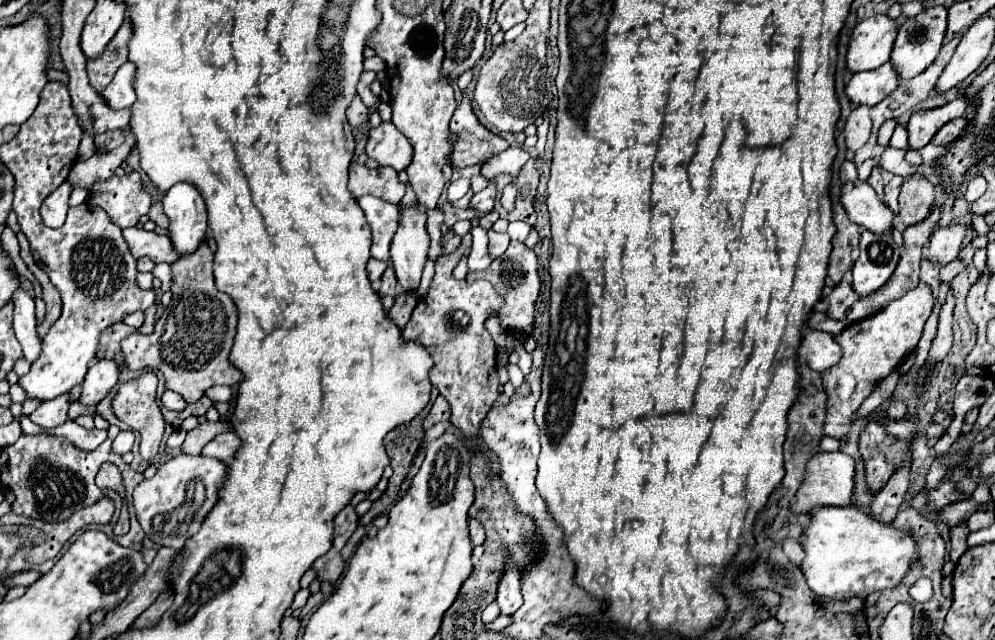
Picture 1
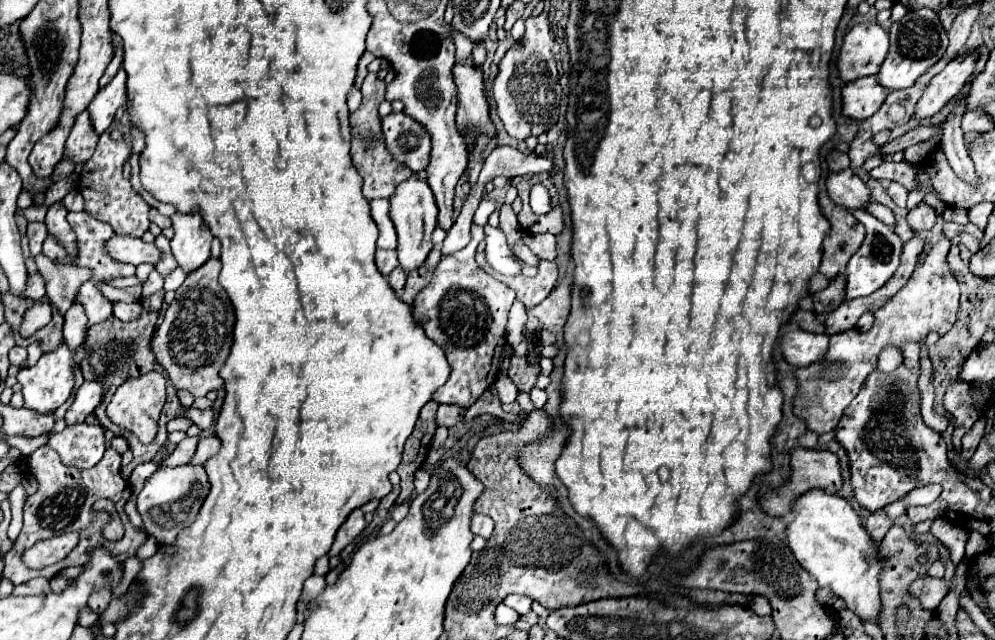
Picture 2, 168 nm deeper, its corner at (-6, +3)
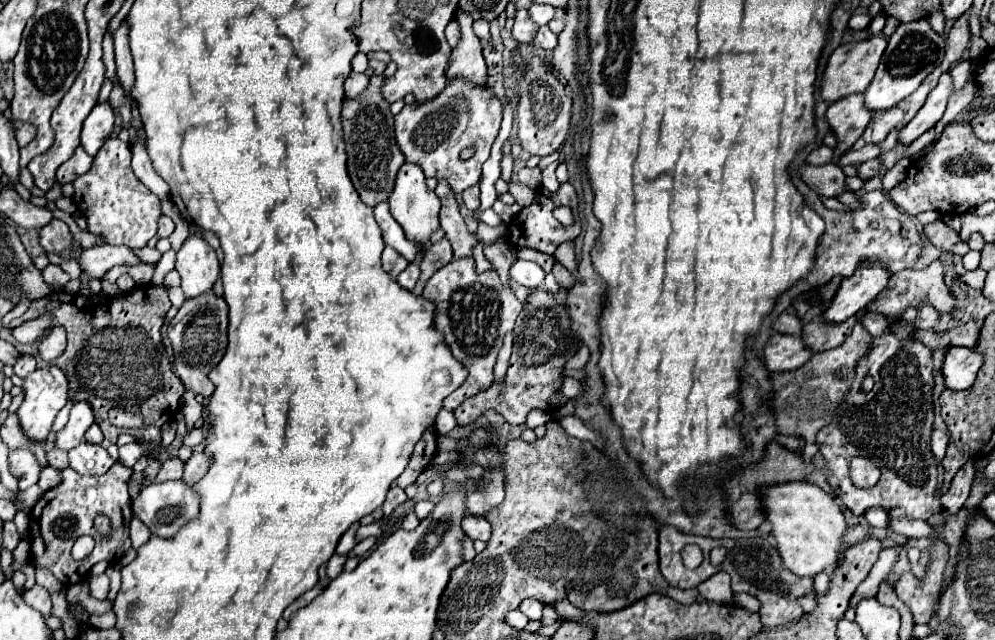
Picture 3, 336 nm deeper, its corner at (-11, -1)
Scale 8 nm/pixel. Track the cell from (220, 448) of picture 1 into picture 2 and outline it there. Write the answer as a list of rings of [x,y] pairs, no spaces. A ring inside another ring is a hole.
[[[208,436],[208,438],[202,438],[198,442],[198,448],[190,460],[190,464],[204,464],[208,460],[208,456],[216,454],[216,450],[220,450],[220,440],[216,440],[216,436]]]

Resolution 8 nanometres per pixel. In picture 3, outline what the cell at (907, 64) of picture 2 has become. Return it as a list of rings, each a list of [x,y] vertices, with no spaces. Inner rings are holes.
[[[925,18],[913,20],[907,24],[899,24],[899,28],[891,34],[887,50],[881,58],[881,64],[875,72],[871,86],[865,90],[865,104],[869,110],[887,110],[899,104],[903,98],[911,96],[919,84],[941,64],[945,56],[945,38],[929,26]]]

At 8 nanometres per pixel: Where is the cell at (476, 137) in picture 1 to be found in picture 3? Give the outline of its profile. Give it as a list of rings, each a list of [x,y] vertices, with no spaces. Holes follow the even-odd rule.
[[[461,10],[457,12],[457,22],[461,26],[461,42],[453,48],[453,54],[447,64],[447,80],[463,78],[467,82],[473,82],[477,86],[487,84],[487,66],[483,58],[483,46],[479,38],[473,34],[473,20],[463,14]]]

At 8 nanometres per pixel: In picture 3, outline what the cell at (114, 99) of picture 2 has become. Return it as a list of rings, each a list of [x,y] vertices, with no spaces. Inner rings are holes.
[[[99,102],[91,110],[81,132],[81,146],[87,150],[87,154],[91,156],[97,154],[97,150],[113,132],[113,122],[115,122],[115,110],[111,102]]]

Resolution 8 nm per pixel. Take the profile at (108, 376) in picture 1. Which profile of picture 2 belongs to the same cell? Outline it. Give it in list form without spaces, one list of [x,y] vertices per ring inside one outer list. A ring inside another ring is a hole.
[[[96,380],[84,382],[84,384],[78,388],[76,400],[74,400],[72,406],[66,410],[66,416],[64,416],[66,426],[84,422],[84,418],[94,412],[94,408],[98,406],[100,398],[102,398],[102,386],[100,386],[100,382],[96,382]]]

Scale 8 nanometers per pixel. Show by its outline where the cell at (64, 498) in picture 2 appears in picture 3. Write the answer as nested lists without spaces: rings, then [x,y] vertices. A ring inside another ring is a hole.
[[[115,462],[103,476],[81,476],[71,468],[59,470],[59,486],[47,490],[29,512],[29,542],[33,552],[33,566],[47,568],[63,586],[71,586],[83,582],[93,564],[103,560],[119,562],[131,548],[129,530],[125,532],[127,524],[123,518],[123,502],[131,502],[129,494],[125,492],[125,484],[131,474],[133,470],[121,462]],[[97,512],[105,512],[113,522],[113,534],[107,540],[103,540],[93,528],[93,518],[97,516]],[[83,534],[89,534],[95,540],[95,548],[85,560],[75,562],[71,558],[71,546]]]

